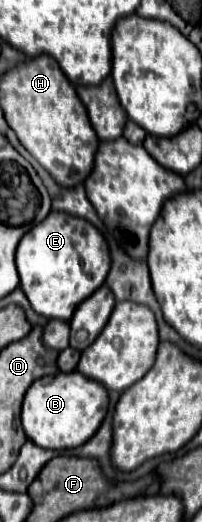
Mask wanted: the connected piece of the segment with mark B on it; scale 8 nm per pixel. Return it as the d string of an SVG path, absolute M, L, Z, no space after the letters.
M56 373L36 379L26 391L22 405L22 427L30 441L44 449L72 449L86 443L100 427L108 411L108 391L90 383L86 375Z

